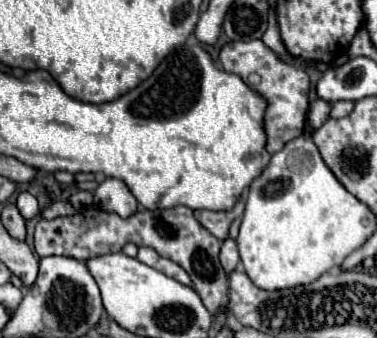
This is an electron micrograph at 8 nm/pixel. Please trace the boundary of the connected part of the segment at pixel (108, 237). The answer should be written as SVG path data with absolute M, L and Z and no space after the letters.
M87 207L77 211L69 217L55 217L55 219L39 219L35 227L35 253L39 257L63 255L75 259L89 259L97 255L117 253L127 243L135 243L137 247L151 247L161 257L167 257L179 263L189 277L193 279L195 291L201 295L207 311L215 315L221 307L227 305L227 275L219 263L219 249L221 241L211 235L203 225L195 219L193 211L187 207L171 207L171 209L139 209L131 217L123 219L117 213L103 211L99 207Z

